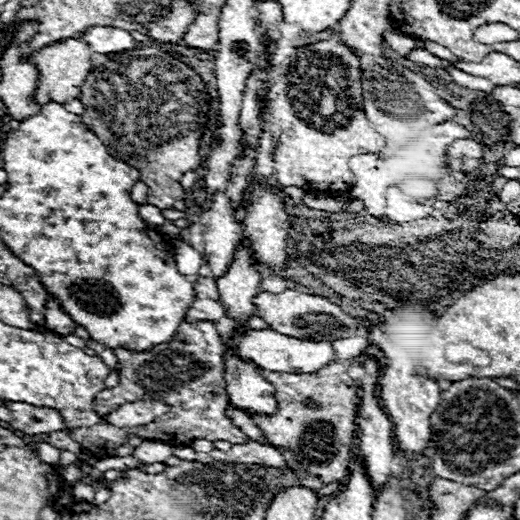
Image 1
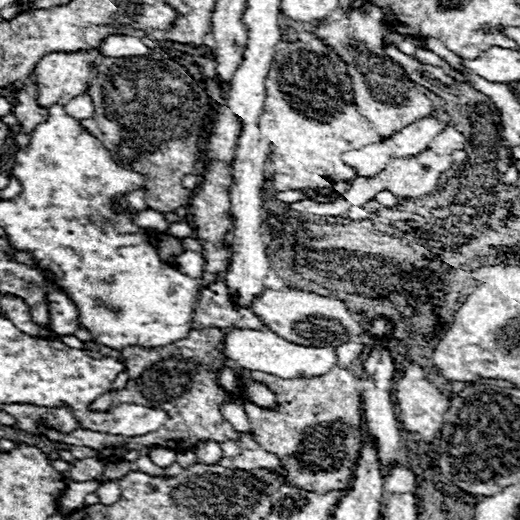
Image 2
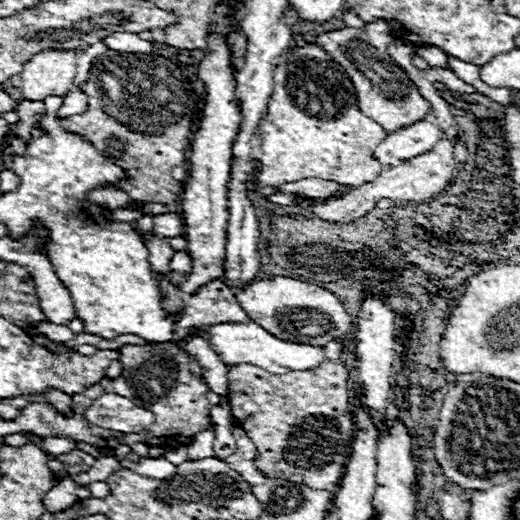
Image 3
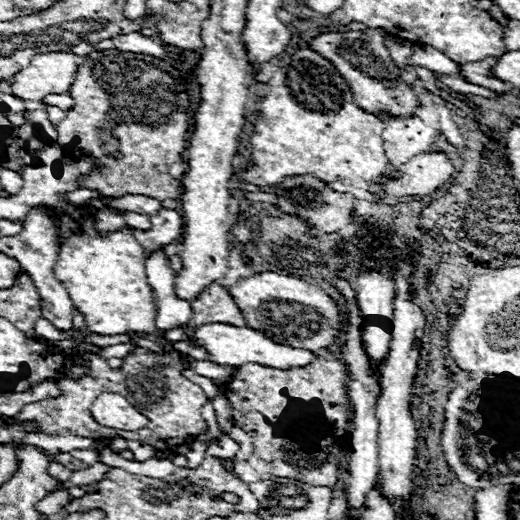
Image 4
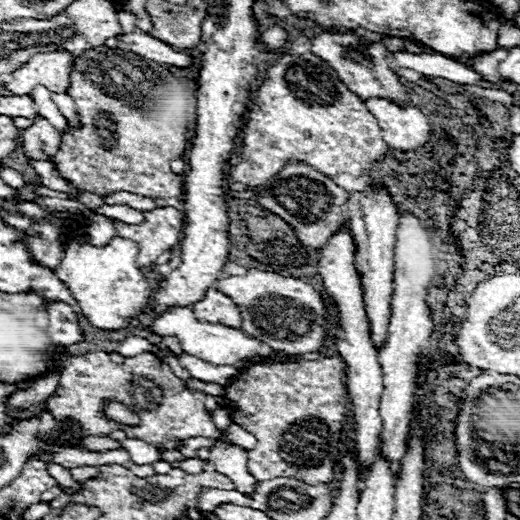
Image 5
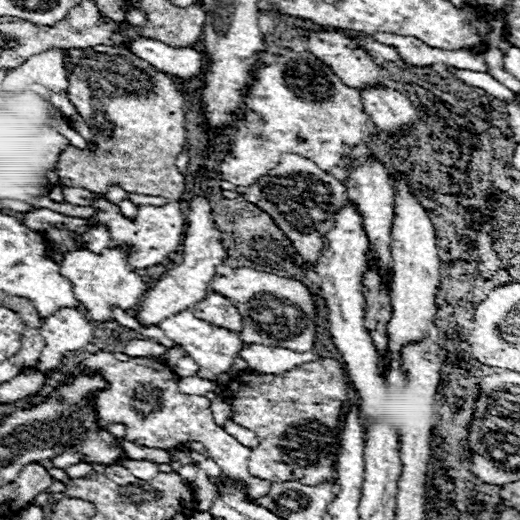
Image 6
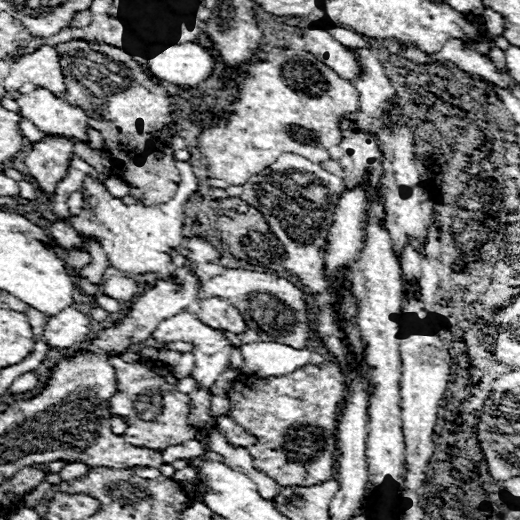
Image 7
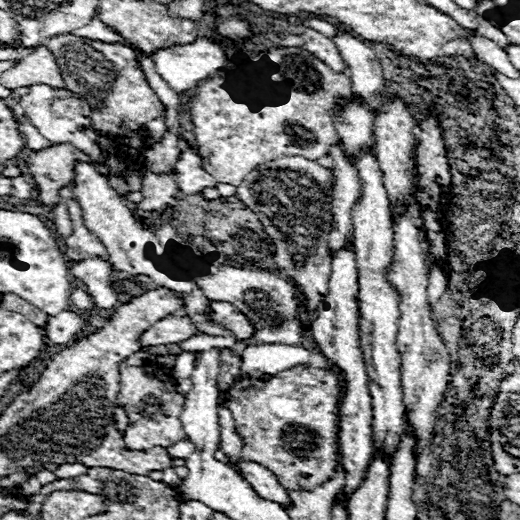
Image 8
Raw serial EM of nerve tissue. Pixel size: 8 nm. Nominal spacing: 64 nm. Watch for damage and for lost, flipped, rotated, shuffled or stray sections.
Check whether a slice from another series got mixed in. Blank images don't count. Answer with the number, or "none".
none

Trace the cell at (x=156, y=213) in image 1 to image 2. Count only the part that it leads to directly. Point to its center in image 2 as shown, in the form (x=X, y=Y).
(x=150, y=219)

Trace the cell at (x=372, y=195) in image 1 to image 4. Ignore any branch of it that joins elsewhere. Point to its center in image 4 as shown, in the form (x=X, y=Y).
(x=404, y=138)

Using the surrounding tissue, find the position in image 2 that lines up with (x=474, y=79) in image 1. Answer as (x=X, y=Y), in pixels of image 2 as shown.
(x=467, y=74)

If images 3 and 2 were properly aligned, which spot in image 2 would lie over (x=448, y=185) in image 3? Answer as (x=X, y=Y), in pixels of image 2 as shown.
(x=441, y=180)

